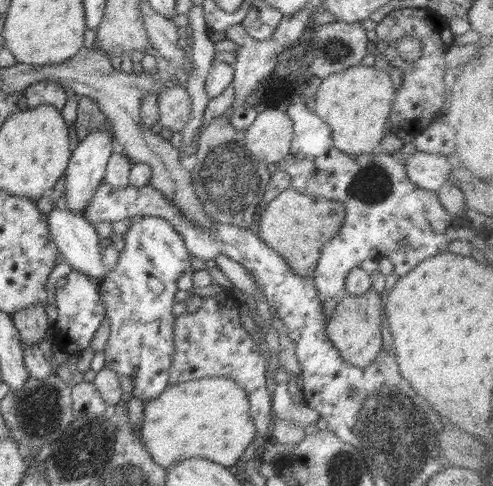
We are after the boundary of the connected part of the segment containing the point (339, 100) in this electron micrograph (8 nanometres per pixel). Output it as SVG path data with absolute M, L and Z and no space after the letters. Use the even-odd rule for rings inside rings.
M360 64L322 79L314 100L315 114L329 127L337 150L344 154L374 154L380 151L395 97L388 72Z

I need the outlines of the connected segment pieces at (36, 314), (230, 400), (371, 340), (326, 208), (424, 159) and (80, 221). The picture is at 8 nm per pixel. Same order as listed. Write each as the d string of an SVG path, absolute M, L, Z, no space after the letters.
M36 303L17 310L11 319L20 333L24 345L36 345L44 339L46 330L52 325L46 315L46 304Z
M228 377L199 378L168 385L156 398L144 400L144 405L144 418L142 418L142 425L139 429L141 441L156 464L165 469L180 459L187 458L207 458L229 467L240 460L252 441L257 440L247 392L235 380Z
M374 289L361 295L346 294L327 319L325 333L339 350L341 358L351 366L366 368L378 358L382 350L380 326L384 315L384 300Z
M294 188L283 190L274 200L260 209L260 223L256 234L286 262L294 274L312 277L321 248L331 242L341 228L340 214L334 212L334 201L315 199Z
M414 150L410 156L404 156L399 151L392 156L405 164L406 174L412 184L434 193L450 179L453 170L447 158L440 154Z
M54 209L48 216L48 230L53 238L54 244L58 247L60 255L76 271L86 276L94 276L102 280L108 272L102 262L102 248L100 247L101 237L96 229L83 216L72 215L66 209Z

